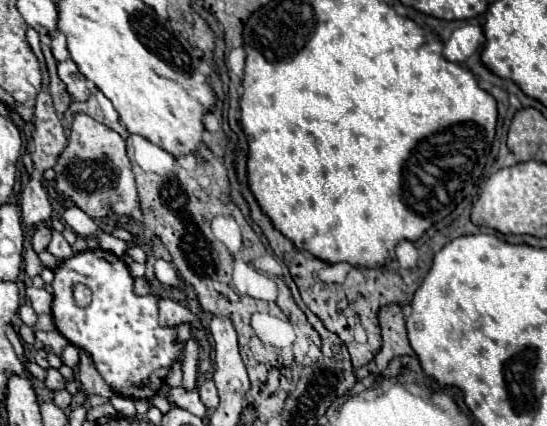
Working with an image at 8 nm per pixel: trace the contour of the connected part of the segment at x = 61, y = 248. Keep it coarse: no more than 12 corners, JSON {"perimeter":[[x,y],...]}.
{"perimeter":[[52,232],[46,248],[58,260],[68,260],[68,242],[60,232]]}

